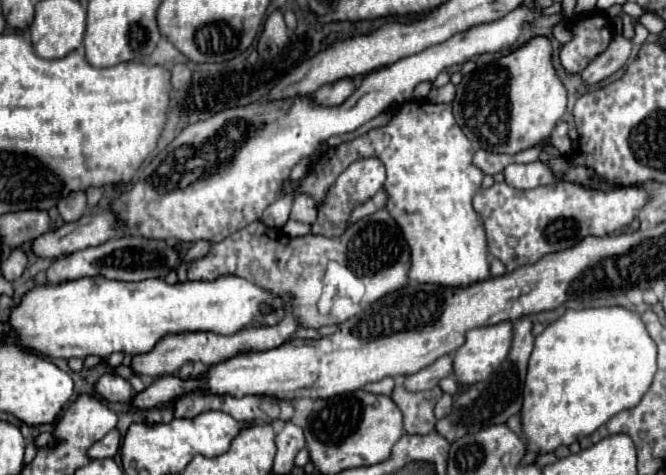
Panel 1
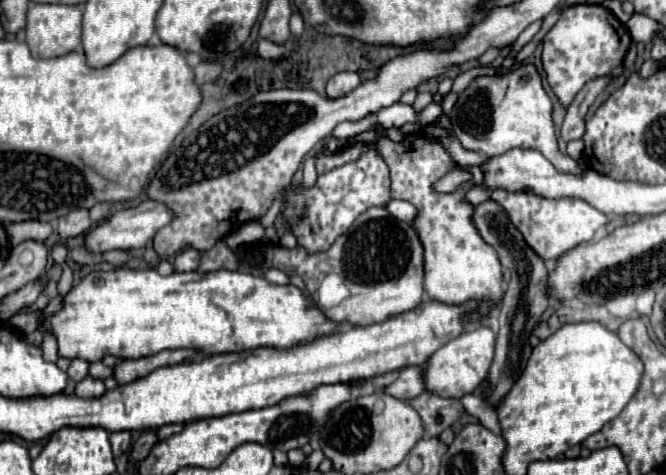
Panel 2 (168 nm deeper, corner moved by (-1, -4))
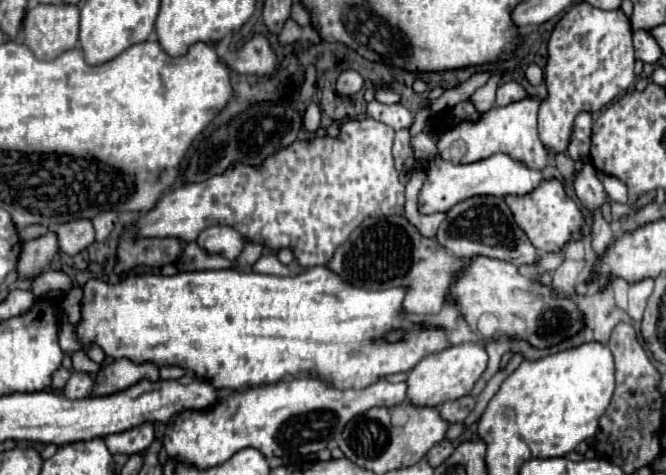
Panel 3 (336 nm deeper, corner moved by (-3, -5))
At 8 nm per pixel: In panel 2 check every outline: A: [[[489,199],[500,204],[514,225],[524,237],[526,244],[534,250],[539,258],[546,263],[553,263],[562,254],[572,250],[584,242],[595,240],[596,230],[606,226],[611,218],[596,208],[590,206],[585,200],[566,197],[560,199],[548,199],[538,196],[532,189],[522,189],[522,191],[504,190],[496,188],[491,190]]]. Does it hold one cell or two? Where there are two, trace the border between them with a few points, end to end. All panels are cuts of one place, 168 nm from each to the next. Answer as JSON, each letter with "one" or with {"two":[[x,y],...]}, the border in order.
{"A":"one"}

